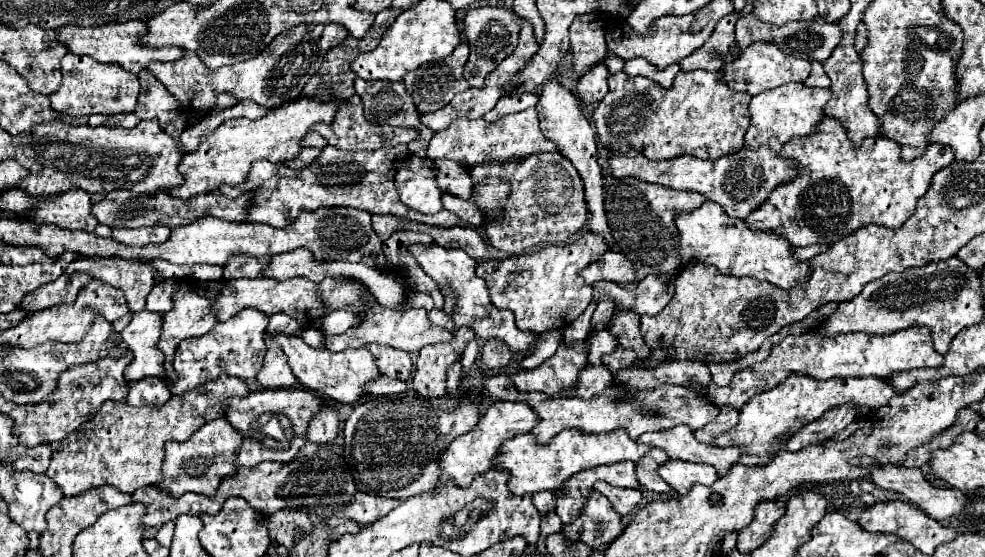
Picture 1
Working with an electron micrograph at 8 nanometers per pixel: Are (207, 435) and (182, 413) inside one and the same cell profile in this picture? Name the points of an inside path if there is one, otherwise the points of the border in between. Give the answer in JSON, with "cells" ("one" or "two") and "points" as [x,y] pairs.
{"cells":"two","points":[[160,485],[164,481],[163,463],[167,441],[185,442],[196,430],[205,426],[208,422],[225,418]]}

